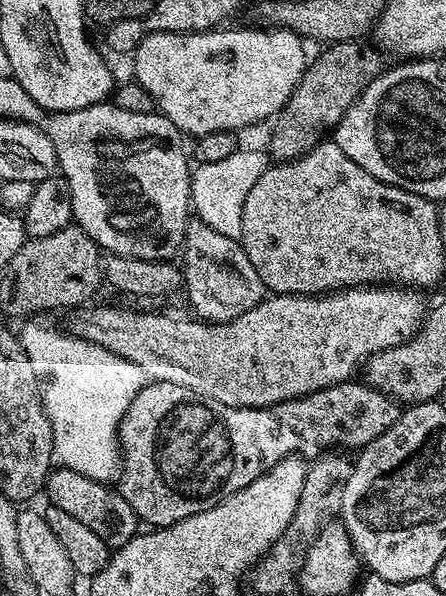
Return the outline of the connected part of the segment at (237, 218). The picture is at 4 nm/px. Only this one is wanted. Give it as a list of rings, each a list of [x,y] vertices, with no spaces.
[[[238,150],[223,162],[202,164],[192,172],[191,207],[200,221],[210,226],[210,230],[218,230],[218,234],[226,234],[226,238],[239,240],[242,234],[242,206],[246,206],[246,194],[250,194],[254,182],[258,182],[258,178],[262,178],[262,174],[270,166],[269,157],[261,152]]]

